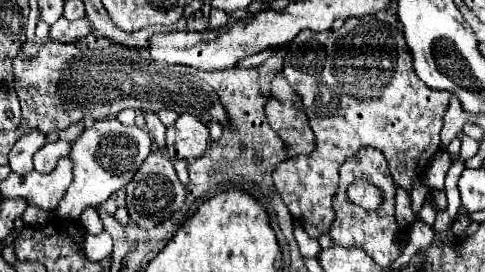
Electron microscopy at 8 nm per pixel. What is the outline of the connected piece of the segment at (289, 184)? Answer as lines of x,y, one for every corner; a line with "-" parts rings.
367,17
349,19
339,31
301,31
289,45
289,53
283,63
283,75
303,99
309,125
315,133
315,151
311,155
297,155
279,163
273,171
273,183
291,215
303,221
305,231
311,237
327,233
331,219
335,219
331,201
337,191
339,167
349,155
367,145
383,151
395,183
411,189
411,181
425,173
429,159
439,151
439,131
443,127
443,117
449,107
451,93
447,95
431,91
415,75
415,67
411,65
411,51
407,51
403,33
391,23
381,23
377,17

